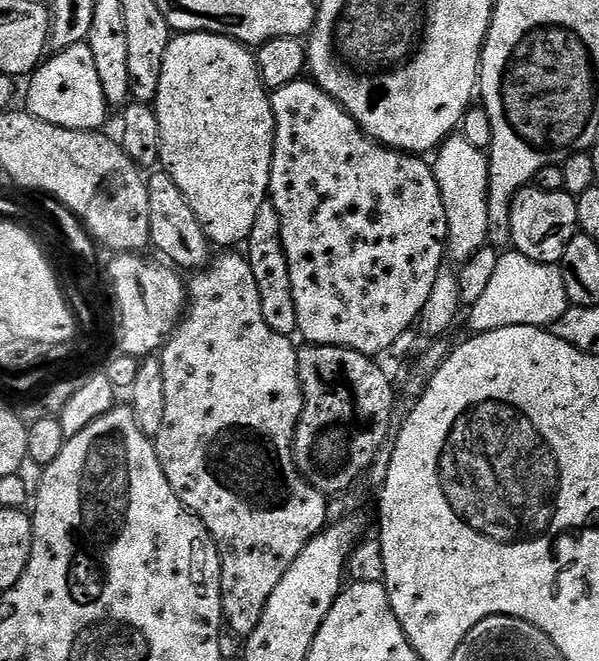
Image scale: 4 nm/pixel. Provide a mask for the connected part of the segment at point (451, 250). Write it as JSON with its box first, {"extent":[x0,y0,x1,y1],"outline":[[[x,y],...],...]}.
{"extent":[431,134,488,260],"outline":[[[453,134],[449,136],[439,148],[435,149],[434,157],[435,156],[436,160],[433,159],[431,161],[432,173],[438,182],[438,190],[442,194],[442,206],[446,206],[446,222],[448,223],[448,246],[446,252],[451,259],[453,256],[456,260],[468,260],[480,247],[485,247],[485,245],[488,244],[488,152],[483,148],[472,145],[470,142],[466,142],[464,136]]]}

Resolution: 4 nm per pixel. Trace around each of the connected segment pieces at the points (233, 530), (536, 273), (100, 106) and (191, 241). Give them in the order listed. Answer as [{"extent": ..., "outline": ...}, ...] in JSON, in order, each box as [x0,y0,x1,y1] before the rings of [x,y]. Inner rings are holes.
[{"extent":[130,255,328,638],"outline":[[[243,255],[240,256],[220,256],[211,261],[203,270],[197,271],[196,276],[191,281],[190,279],[186,284],[186,311],[180,321],[177,324],[176,329],[168,336],[168,339],[164,342],[164,347],[160,349],[158,353],[158,359],[160,364],[156,361],[156,358],[144,358],[140,360],[138,366],[138,374],[134,378],[130,389],[130,395],[132,395],[132,401],[130,401],[130,407],[134,418],[138,422],[138,426],[148,435],[150,438],[154,438],[156,445],[156,453],[158,454],[158,462],[162,466],[162,474],[166,474],[166,482],[170,482],[170,486],[174,490],[174,494],[179,500],[186,505],[190,511],[192,511],[197,518],[206,526],[206,530],[212,536],[213,542],[216,544],[216,549],[220,555],[220,597],[222,598],[222,610],[224,611],[224,624],[233,632],[234,635],[240,636],[239,638],[247,638],[250,634],[254,634],[254,630],[258,626],[258,622],[262,622],[262,610],[266,610],[266,602],[270,598],[270,594],[274,594],[274,586],[278,586],[278,582],[282,582],[282,574],[286,574],[286,570],[290,570],[290,566],[298,558],[298,554],[302,554],[302,550],[309,544],[319,532],[324,531],[328,520],[326,518],[326,508],[328,500],[325,493],[318,491],[314,486],[310,486],[310,482],[306,482],[306,478],[303,474],[296,469],[296,463],[292,457],[292,439],[296,433],[296,427],[298,426],[298,418],[302,414],[302,406],[304,405],[304,395],[302,394],[302,386],[300,385],[300,375],[298,374],[298,358],[296,353],[298,351],[297,345],[292,345],[293,342],[289,337],[278,334],[274,330],[270,330],[270,326],[266,326],[266,322],[262,318],[262,298],[258,298],[258,281],[254,278],[254,270],[250,270],[247,259]]]},{"extent":[468,250,569,333],"outline":[[[508,250],[492,268],[484,289],[476,296],[468,312],[468,324],[473,333],[489,332],[506,326],[534,326],[548,328],[566,314],[569,308],[566,282],[555,264],[534,262],[526,254]]]},{"extent":[27,42,110,132],"outline":[[[86,42],[49,55],[32,73],[27,84],[27,111],[42,118],[42,122],[83,132],[95,132],[105,127],[110,106],[102,94],[102,82],[94,67],[94,54],[90,54],[90,46]]]},{"extent":[147,170,210,270],"outline":[[[156,170],[147,177],[148,197],[150,198],[150,244],[161,252],[165,261],[171,262],[177,269],[192,268],[200,270],[209,263],[208,248],[210,241],[194,218],[194,210],[186,202],[182,190],[174,186],[174,178],[163,170]]]}]

